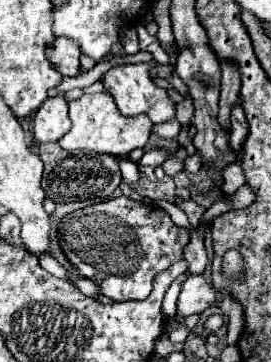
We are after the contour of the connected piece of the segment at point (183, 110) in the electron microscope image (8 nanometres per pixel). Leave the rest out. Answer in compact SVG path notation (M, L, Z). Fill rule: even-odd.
M190 95L185 96L185 98L180 103L176 104L176 119L182 125L190 125L193 112L193 99Z

